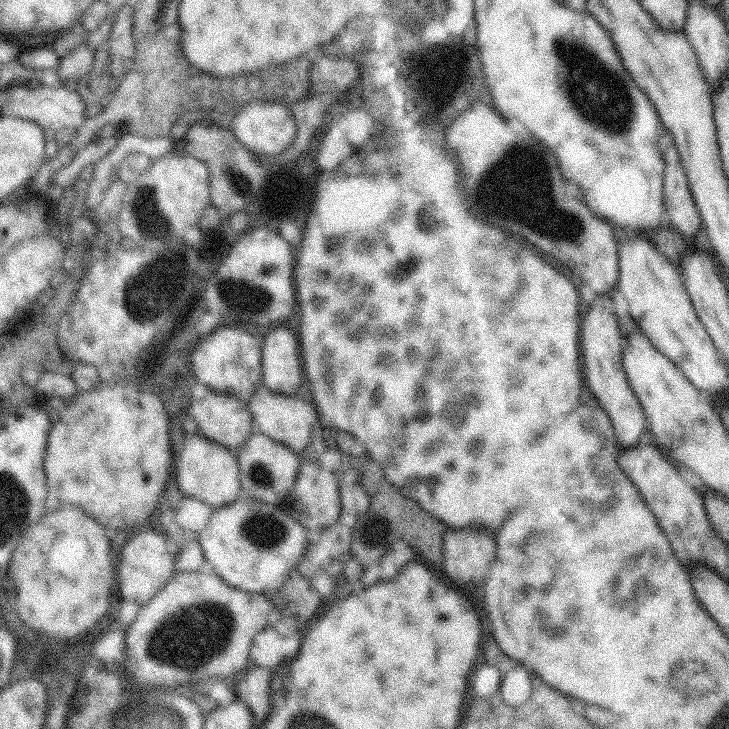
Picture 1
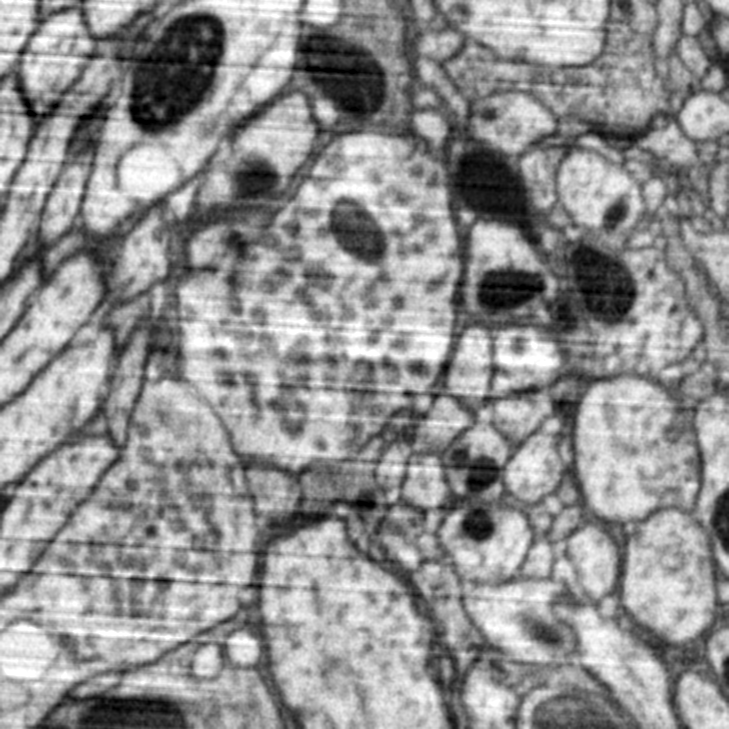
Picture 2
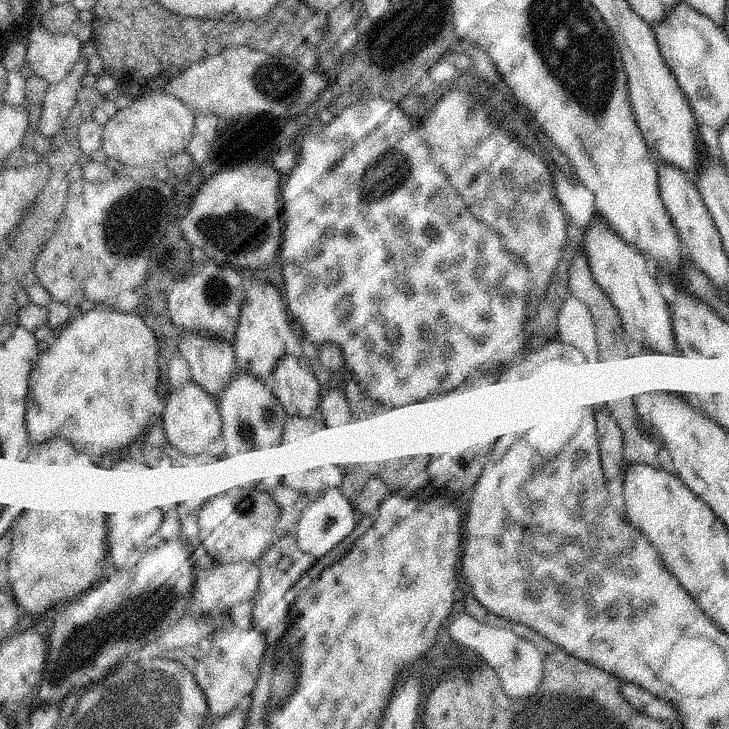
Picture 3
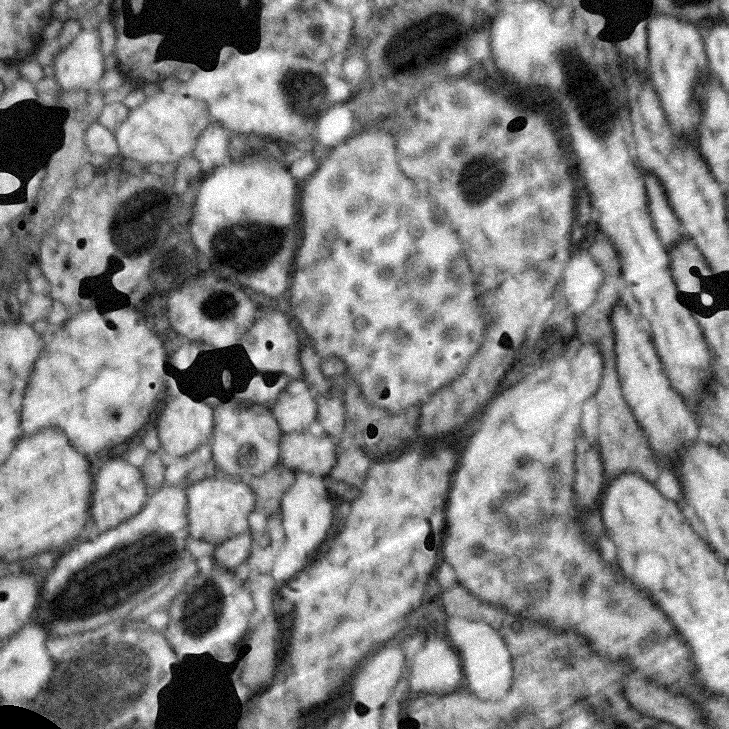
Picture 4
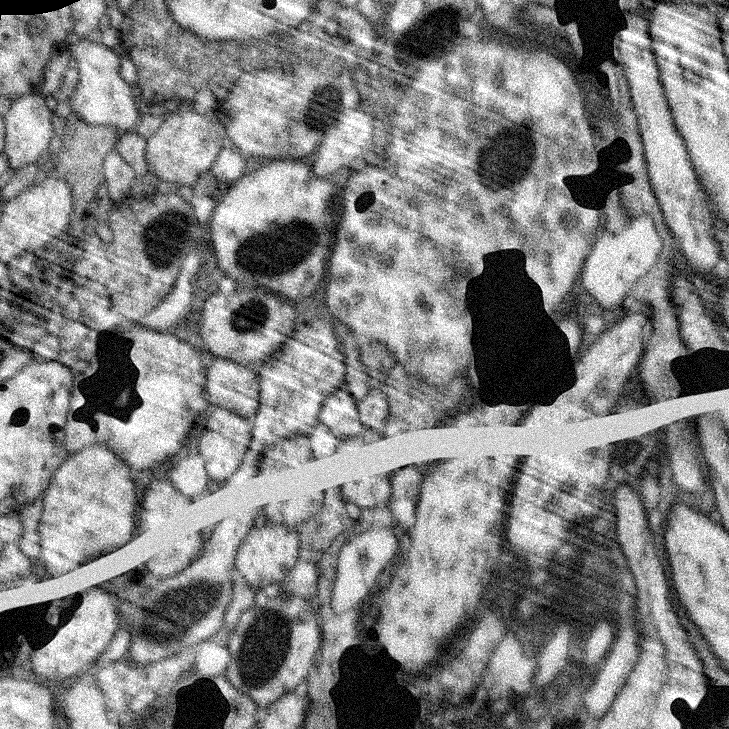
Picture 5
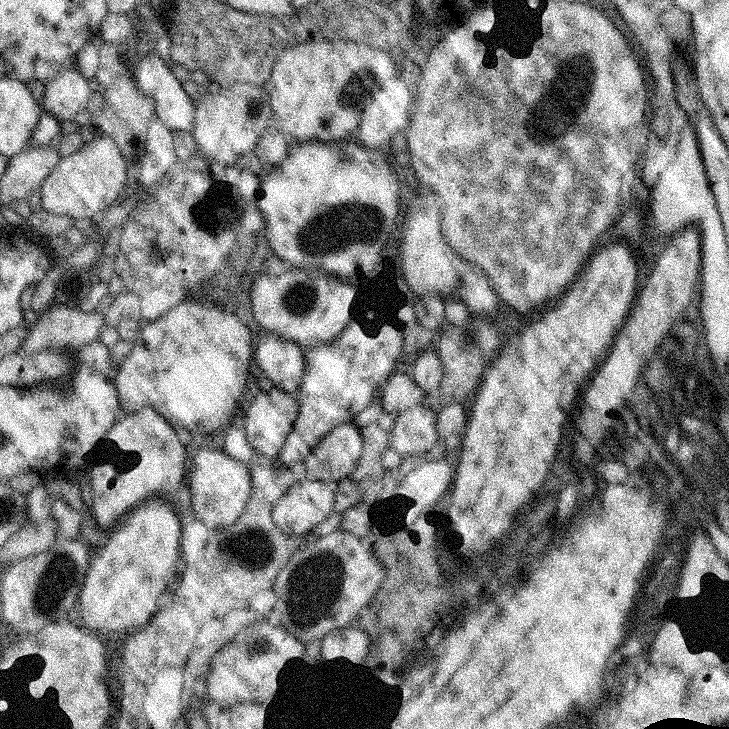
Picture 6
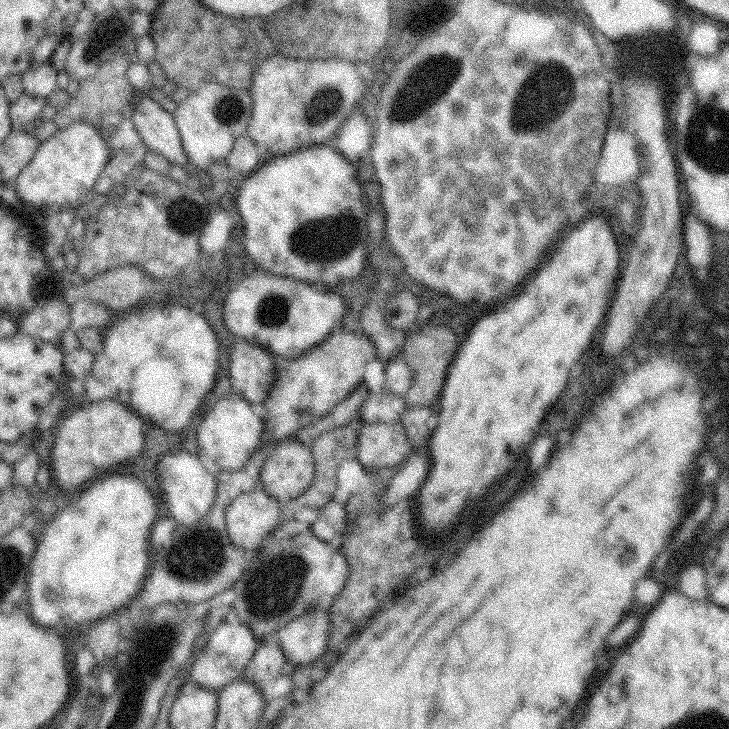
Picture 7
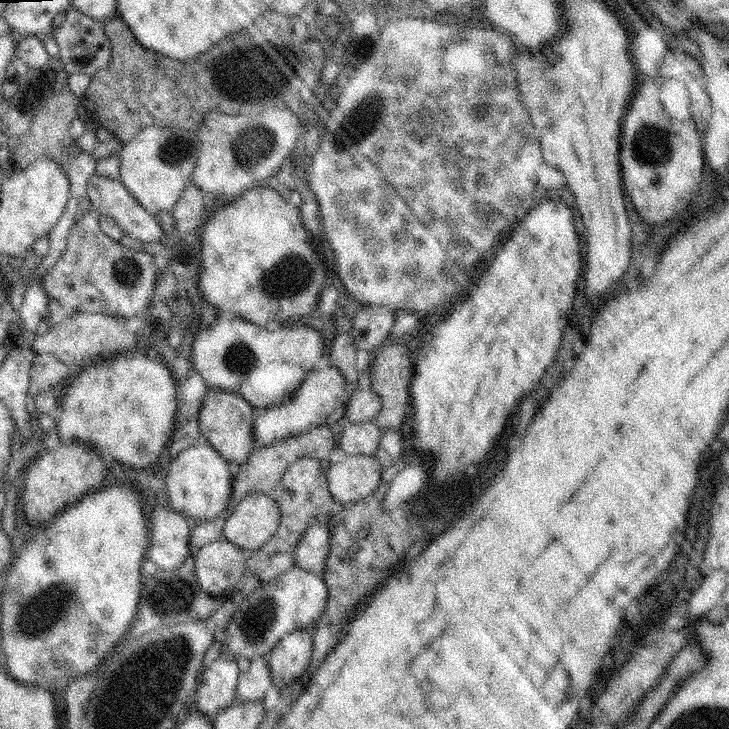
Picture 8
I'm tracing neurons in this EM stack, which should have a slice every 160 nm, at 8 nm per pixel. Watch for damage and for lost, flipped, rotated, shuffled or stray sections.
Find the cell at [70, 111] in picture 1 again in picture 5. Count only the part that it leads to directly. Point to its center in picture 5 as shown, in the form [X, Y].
[103, 97]

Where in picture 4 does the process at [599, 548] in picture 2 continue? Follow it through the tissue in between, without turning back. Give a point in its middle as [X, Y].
[119, 492]

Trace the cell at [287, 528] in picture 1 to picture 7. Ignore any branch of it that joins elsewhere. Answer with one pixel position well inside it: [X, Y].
[254, 517]

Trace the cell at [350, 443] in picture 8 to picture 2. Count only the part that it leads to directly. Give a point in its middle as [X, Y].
[446, 419]

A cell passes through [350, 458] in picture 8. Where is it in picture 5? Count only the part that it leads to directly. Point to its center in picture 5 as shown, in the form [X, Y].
[367, 486]

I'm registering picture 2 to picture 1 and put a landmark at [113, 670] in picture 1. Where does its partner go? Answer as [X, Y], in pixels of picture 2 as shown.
[623, 675]

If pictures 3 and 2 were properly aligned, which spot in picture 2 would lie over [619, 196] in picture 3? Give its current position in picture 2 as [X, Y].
[110, 219]

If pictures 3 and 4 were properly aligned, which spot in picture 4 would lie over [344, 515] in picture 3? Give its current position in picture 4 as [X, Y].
[318, 501]

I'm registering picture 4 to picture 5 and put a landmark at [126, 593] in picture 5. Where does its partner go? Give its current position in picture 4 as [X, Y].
[80, 543]

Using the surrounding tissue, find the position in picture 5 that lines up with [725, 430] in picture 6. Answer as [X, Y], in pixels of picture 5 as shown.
[693, 488]

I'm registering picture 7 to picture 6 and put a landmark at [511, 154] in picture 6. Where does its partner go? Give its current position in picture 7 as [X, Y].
[472, 173]

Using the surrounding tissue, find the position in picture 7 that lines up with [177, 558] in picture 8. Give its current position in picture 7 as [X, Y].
[214, 507]

